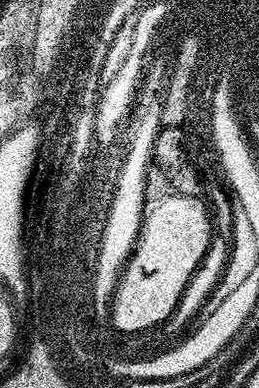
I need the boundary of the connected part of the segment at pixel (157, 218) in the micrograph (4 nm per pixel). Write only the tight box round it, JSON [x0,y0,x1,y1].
[110,194,213,334]

